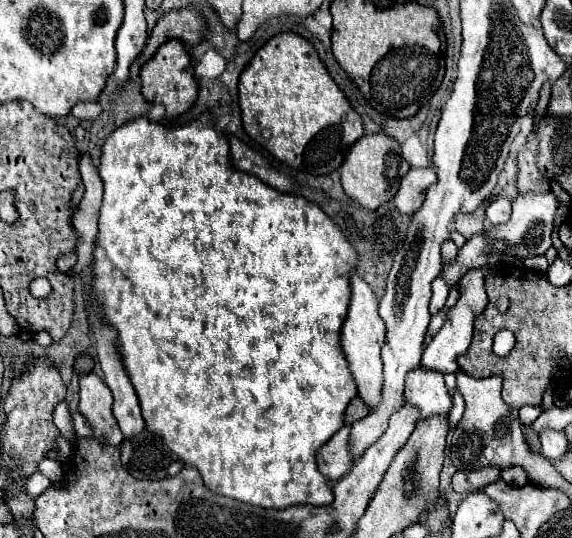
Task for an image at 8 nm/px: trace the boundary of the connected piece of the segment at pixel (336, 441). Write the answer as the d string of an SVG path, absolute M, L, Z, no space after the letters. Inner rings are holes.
M341 427L317 453L319 471L329 481L341 479L353 467L353 457L349 453L349 431L351 427Z

